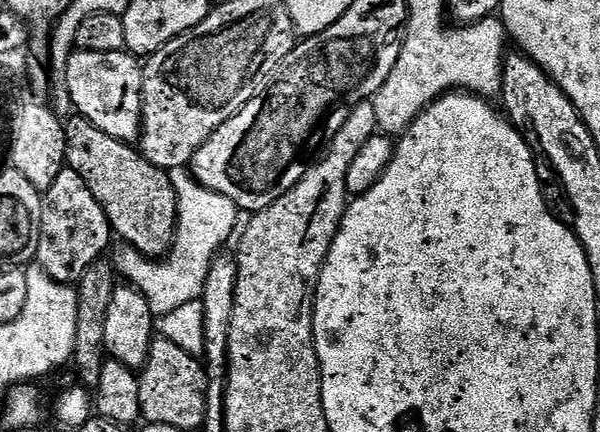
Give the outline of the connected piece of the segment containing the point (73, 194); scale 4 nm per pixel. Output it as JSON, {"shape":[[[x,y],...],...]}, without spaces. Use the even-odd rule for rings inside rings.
{"shape":[[[65,165],[58,173],[54,185],[42,195],[42,229],[38,237],[38,253],[35,262],[56,283],[76,285],[94,261],[105,254],[108,242],[114,239],[102,205],[86,189],[86,181]]]}

